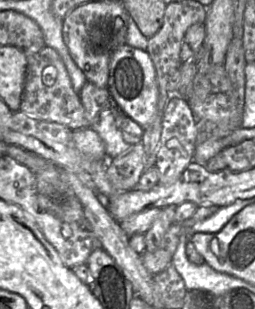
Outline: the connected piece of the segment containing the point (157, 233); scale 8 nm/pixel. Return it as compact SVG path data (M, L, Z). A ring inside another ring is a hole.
M170 205L161 208L161 212L145 233L146 247L141 253L145 268L155 275L163 271L170 263L176 251L179 239L186 233L186 244L192 235L187 231L193 226L210 217L219 207L215 205L199 206L194 215L181 223L175 223L175 206Z

